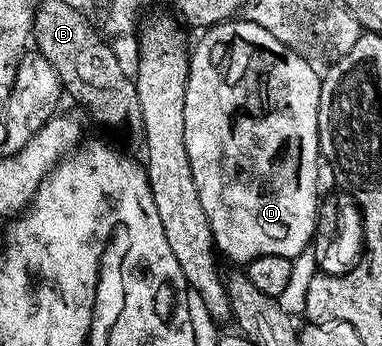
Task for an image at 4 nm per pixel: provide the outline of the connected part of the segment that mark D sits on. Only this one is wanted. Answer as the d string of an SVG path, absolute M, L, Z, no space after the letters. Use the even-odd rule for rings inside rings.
M229 18L222 24L213 24L211 29L203 33L204 40L200 40L190 52L188 61L188 89L186 90L186 106L184 107L184 133L188 143L188 157L190 170L196 175L198 198L204 200L204 209L212 222L212 242L219 251L237 260L237 265L247 265L254 256L286 256L295 258L301 249L309 247L308 232L315 233L316 228L316 199L318 193L315 180L316 148L318 152L318 125L316 122L316 106L318 103L318 76L308 72L310 65L294 50L287 48L270 30L262 30L251 18Z

